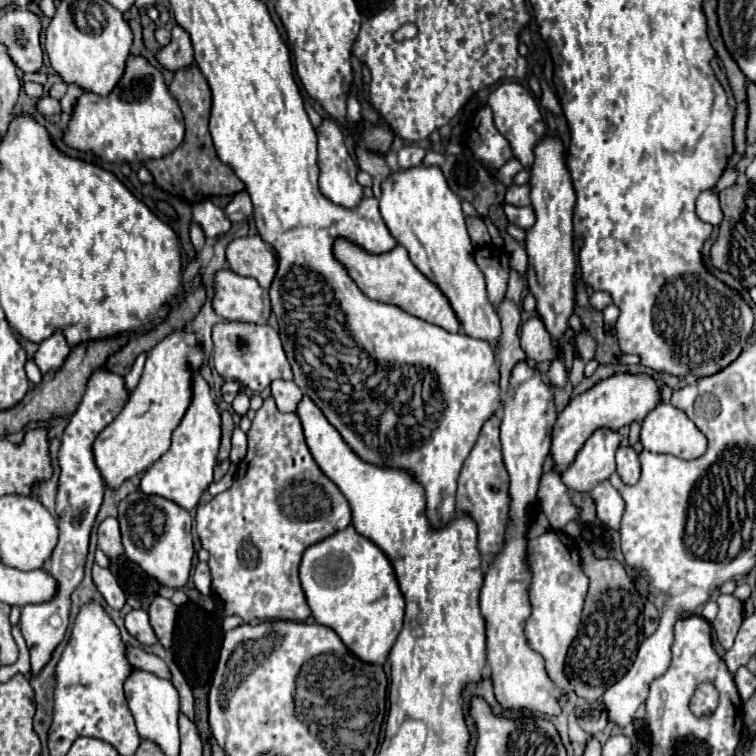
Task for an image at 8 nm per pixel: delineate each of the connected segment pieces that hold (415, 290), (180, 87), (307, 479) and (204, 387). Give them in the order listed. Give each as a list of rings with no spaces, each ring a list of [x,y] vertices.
[[[338,237],[334,241],[332,251],[334,251],[334,257],[346,267],[348,275],[354,279],[354,283],[360,287],[360,291],[364,291],[370,299],[396,305],[414,317],[420,317],[428,323],[444,327],[450,333],[460,331],[460,321],[458,321],[450,301],[446,299],[446,295],[414,267],[414,263],[408,257],[408,251],[402,245],[396,245],[394,249],[390,249],[386,253],[374,255],[374,253],[364,251],[360,245],[352,243],[350,239]]]
[[[190,65],[190,67],[176,71],[174,81],[170,83],[170,93],[178,99],[180,109],[184,113],[186,137],[184,137],[182,145],[176,151],[172,151],[170,155],[166,155],[162,159],[150,159],[144,163],[146,169],[154,175],[156,185],[190,203],[198,203],[210,195],[234,195],[238,191],[244,191],[244,183],[234,175],[232,167],[222,163],[216,155],[216,149],[214,149],[214,143],[212,143],[212,137],[208,131],[212,95],[210,95],[208,81],[200,73],[200,69],[196,65]]]
[[[266,397],[256,411],[248,435],[248,453],[238,465],[238,475],[230,489],[218,493],[210,503],[198,505],[196,531],[202,547],[210,553],[212,593],[224,603],[224,615],[238,615],[244,623],[254,619],[290,619],[306,621],[312,611],[306,603],[298,579],[302,553],[350,525],[350,505],[342,491],[320,471],[304,441],[302,425],[296,413],[280,413],[272,397]]]
[[[198,373],[194,375],[192,391],[194,391],[192,403],[182,423],[172,433],[172,447],[144,473],[140,481],[140,489],[144,493],[166,497],[178,503],[186,511],[198,505],[198,499],[214,481],[212,471],[216,465],[216,455],[218,455],[218,445],[220,445],[220,411],[218,411],[216,401],[212,399],[208,383]]]

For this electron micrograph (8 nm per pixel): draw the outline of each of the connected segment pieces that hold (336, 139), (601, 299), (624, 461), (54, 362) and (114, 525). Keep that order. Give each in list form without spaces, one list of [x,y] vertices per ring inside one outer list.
[[[330,117],[322,119],[320,127],[316,129],[316,135],[318,135],[318,169],[320,169],[318,185],[320,185],[322,195],[326,199],[330,199],[332,203],[340,205],[340,207],[350,207],[350,209],[352,207],[358,207],[358,203],[362,201],[362,187],[356,181],[358,163],[348,153],[338,123],[334,119],[330,119]]]
[[[598,291],[598,293],[594,293],[594,295],[590,295],[590,307],[594,309],[594,311],[602,311],[606,305],[610,305],[612,303],[612,297],[608,295],[608,293],[604,293],[604,291]]]
[[[620,447],[616,451],[616,463],[618,463],[616,473],[620,475],[620,479],[626,485],[636,485],[640,477],[640,461],[636,451],[632,447]]]
[[[56,331],[52,337],[48,337],[40,343],[40,349],[38,349],[34,361],[42,373],[56,371],[62,367],[64,359],[68,357],[68,351],[70,351],[70,345],[68,345],[64,333]]]
[[[108,517],[98,527],[98,547],[110,557],[120,557],[124,553],[122,541],[120,541],[120,527],[114,517]]]

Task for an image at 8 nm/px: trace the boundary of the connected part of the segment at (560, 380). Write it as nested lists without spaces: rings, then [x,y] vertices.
[[[560,355],[552,361],[552,367],[550,367],[548,375],[550,375],[552,385],[564,387],[564,383],[566,383],[566,369],[564,369],[564,361],[562,361],[562,357],[560,357]]]

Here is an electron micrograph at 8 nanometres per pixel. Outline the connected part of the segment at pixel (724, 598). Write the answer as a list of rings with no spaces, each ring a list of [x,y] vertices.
[[[718,595],[718,617],[712,621],[712,627],[716,631],[718,643],[728,651],[734,645],[734,637],[744,621],[742,613],[742,601],[734,595]]]

